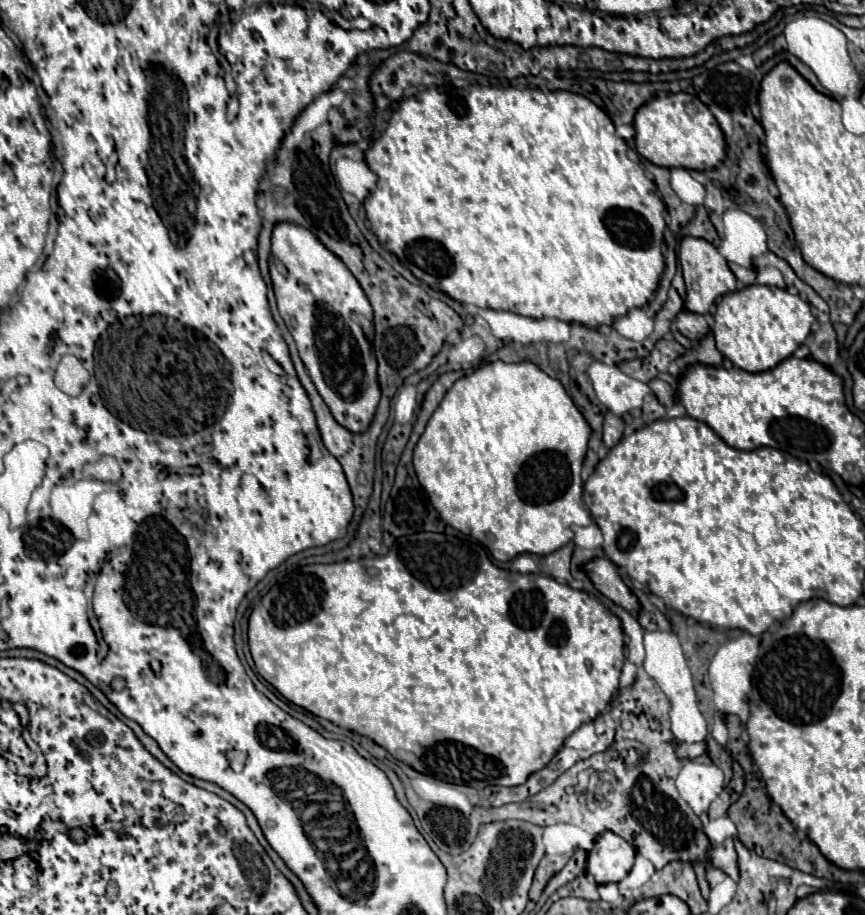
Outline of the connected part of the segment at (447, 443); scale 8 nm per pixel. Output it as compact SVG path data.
M490 361L490 363L484 363L482 367L478 367L474 373L464 375L462 379L458 379L448 389L448 393L444 395L444 399L440 401L440 405L432 413L424 433L420 435L420 439L414 447L414 459L412 461L414 461L416 477L420 475L420 485L428 493L428 499L434 505L434 509L438 511L440 519L444 523L448 523L450 527L458 529L460 533L470 535L470 537L478 539L480 543L484 543L494 559L510 561L520 553L548 555L548 553L564 547L566 543L570 543L574 539L574 527L586 527L586 525L592 523L590 513L588 513L588 509L584 507L584 501L582 501L582 485L584 483L580 479L580 467L582 467L582 461L584 461L584 455L586 455L586 449L588 449L590 433L592 433L590 425L582 417L582 413L574 407L572 399L568 397L568 393L564 391L564 387L558 379L552 379L550 375L546 375L540 367L536 367L530 361L524 361L524 363Z

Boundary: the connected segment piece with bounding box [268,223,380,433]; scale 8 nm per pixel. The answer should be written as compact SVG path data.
M276 223L268 265L278 311L298 345L318 393L340 425L354 433L366 431L380 401L380 387L376 357L368 341L374 337L372 305L360 283L312 231L296 227L296 223Z

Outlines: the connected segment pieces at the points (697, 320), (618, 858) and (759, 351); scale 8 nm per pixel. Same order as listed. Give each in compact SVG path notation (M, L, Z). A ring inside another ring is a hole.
M682 309L678 315L676 315L676 327L678 327L678 331L682 333L682 335L686 335L688 339L692 339L692 341L700 341L706 333L708 333L708 321L702 317L702 315L698 315L698 313L692 313L692 311L688 311L688 309Z
M606 831L596 839L592 851L588 851L588 873L596 883L618 883L632 869L634 855L636 851L628 841Z
M758 283L722 295L716 301L716 313L712 317L712 333L718 351L728 357L736 367L750 373L768 371L790 357L810 335L814 323L810 305L798 295L792 295L780 287Z

